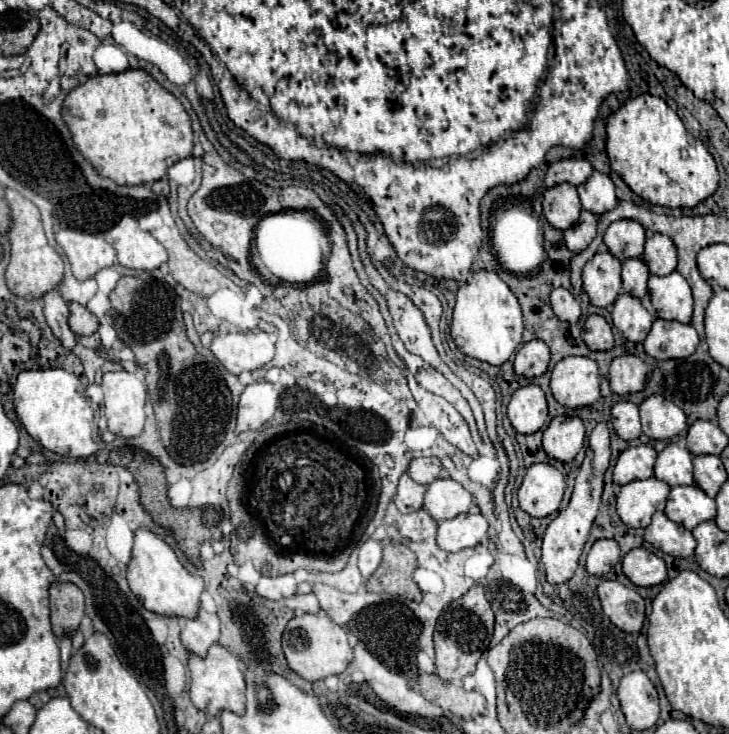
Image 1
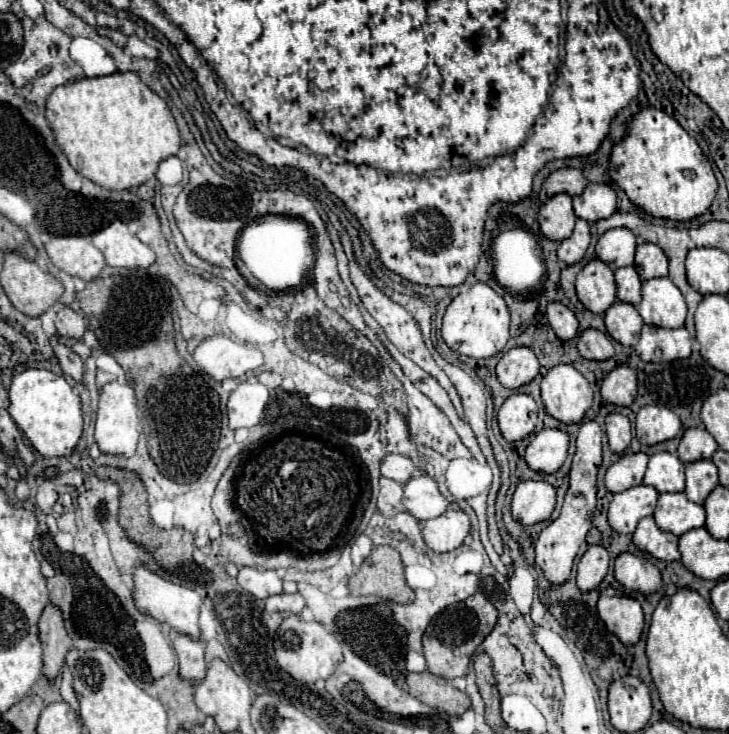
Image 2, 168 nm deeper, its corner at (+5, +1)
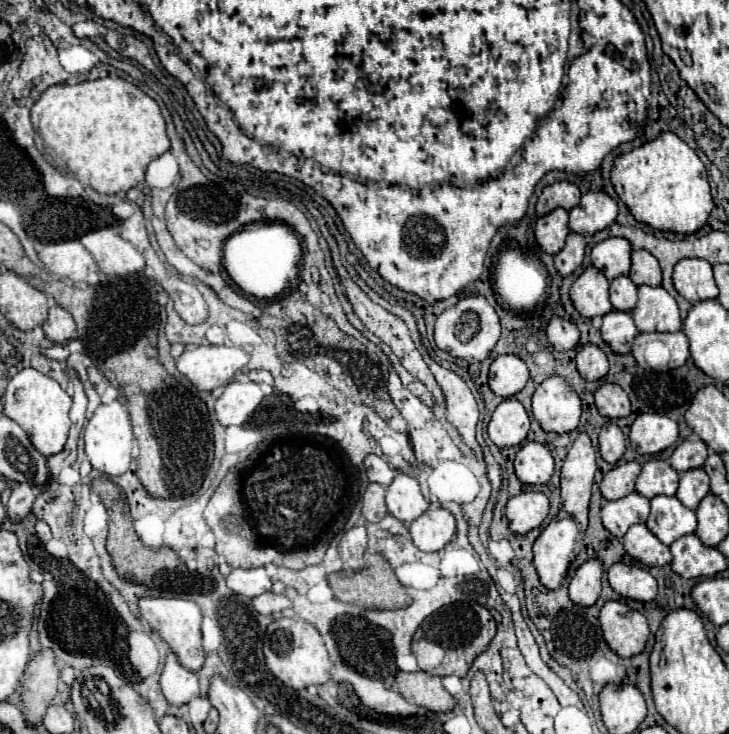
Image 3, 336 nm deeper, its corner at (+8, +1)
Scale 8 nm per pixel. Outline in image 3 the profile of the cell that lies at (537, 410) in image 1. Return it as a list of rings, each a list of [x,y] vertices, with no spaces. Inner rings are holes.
[[[515,397],[505,399],[491,415],[487,433],[497,447],[519,445],[529,433],[529,415]]]

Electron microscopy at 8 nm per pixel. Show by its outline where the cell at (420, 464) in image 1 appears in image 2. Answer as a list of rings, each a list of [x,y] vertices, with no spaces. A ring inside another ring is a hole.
[[[386,455],[380,465],[382,477],[394,479],[398,485],[404,485],[414,475],[414,471],[416,471],[416,465],[402,455]]]

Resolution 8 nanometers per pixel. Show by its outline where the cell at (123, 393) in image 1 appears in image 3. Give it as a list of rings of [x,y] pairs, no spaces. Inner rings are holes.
[[[115,399],[113,403],[101,403],[93,417],[85,425],[85,453],[93,465],[93,469],[99,469],[111,477],[121,475],[123,471],[129,469],[131,459],[133,459],[133,425],[131,417],[127,413],[127,407]]]

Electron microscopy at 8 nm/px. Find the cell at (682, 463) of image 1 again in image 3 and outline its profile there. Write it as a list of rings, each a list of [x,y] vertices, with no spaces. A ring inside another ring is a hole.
[[[651,459],[643,465],[635,491],[647,495],[647,499],[653,499],[657,495],[675,495],[677,485],[679,485],[679,473],[671,467],[671,463]]]

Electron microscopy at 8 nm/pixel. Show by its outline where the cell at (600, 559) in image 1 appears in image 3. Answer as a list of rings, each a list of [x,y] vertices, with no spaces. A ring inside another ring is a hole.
[[[593,557],[587,559],[573,575],[569,583],[569,595],[573,603],[579,603],[583,607],[595,605],[595,601],[601,595],[601,577],[603,577],[603,563]]]

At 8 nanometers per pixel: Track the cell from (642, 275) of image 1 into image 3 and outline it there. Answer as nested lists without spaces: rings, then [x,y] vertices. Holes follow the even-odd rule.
[[[627,275],[613,279],[609,291],[611,291],[613,309],[631,311],[637,305],[637,285]]]

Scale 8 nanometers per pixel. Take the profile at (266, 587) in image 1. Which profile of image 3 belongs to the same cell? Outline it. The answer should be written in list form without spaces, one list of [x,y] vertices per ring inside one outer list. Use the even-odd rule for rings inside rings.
[[[233,569],[227,577],[227,587],[249,599],[271,591],[271,579],[265,569]]]

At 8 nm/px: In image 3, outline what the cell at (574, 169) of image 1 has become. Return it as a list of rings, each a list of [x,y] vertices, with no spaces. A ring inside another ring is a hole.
[[[557,181],[553,185],[547,185],[537,201],[537,215],[547,215],[549,211],[553,211],[555,207],[563,207],[563,209],[571,209],[575,207],[575,203],[579,203],[581,193],[579,187],[575,183],[569,181]]]

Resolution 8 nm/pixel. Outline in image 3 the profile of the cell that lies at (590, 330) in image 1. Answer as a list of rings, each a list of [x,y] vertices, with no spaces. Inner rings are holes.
[[[595,343],[583,345],[581,351],[577,353],[577,369],[587,381],[597,381],[605,377],[609,371],[609,363],[603,349]]]

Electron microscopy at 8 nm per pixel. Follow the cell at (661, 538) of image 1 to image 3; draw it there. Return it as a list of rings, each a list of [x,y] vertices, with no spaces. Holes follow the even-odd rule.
[[[637,523],[633,525],[625,537],[623,537],[623,545],[625,545],[625,551],[641,561],[643,565],[669,565],[671,563],[671,551],[665,543],[661,543],[645,523]]]

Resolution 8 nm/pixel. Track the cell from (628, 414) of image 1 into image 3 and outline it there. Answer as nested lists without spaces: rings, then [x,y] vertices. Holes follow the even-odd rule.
[[[607,423],[599,433],[599,453],[607,463],[617,463],[625,453],[625,435],[617,423]]]

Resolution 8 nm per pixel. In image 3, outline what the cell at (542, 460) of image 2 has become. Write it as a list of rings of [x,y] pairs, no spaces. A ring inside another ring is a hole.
[[[531,441],[525,443],[515,457],[515,473],[527,485],[547,483],[553,475],[555,459],[545,443]]]

